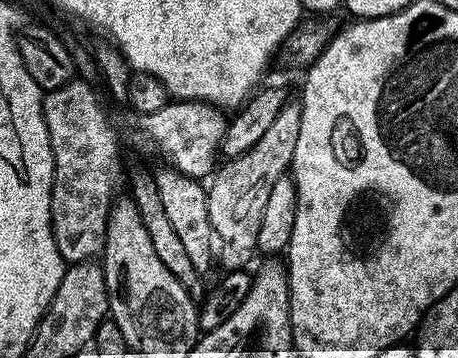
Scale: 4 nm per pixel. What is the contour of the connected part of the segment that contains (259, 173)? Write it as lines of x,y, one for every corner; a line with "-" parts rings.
289,100
272,121
255,145
235,158
225,162
226,166
216,171
208,183
207,212
211,216
211,228
215,239
215,262
226,271
248,267
249,257
258,253
257,237
263,220
263,207
275,180
286,177
295,156
295,144
299,140
301,104

